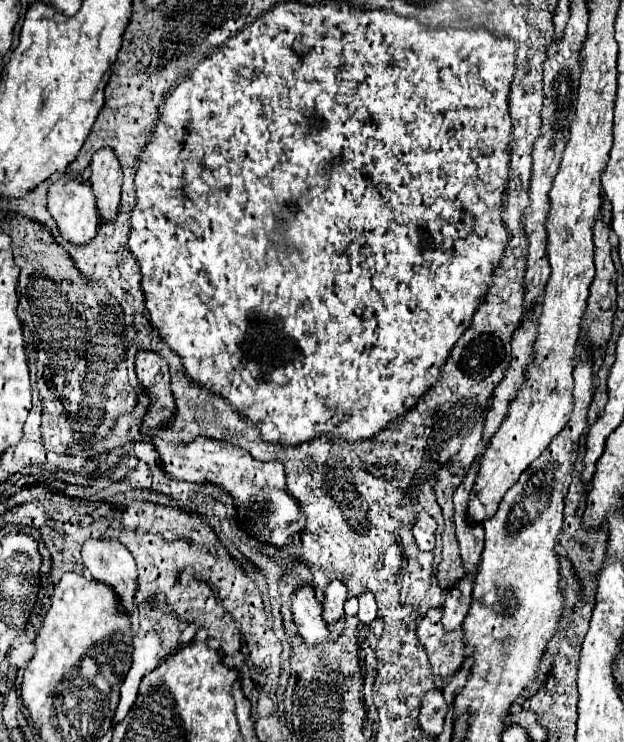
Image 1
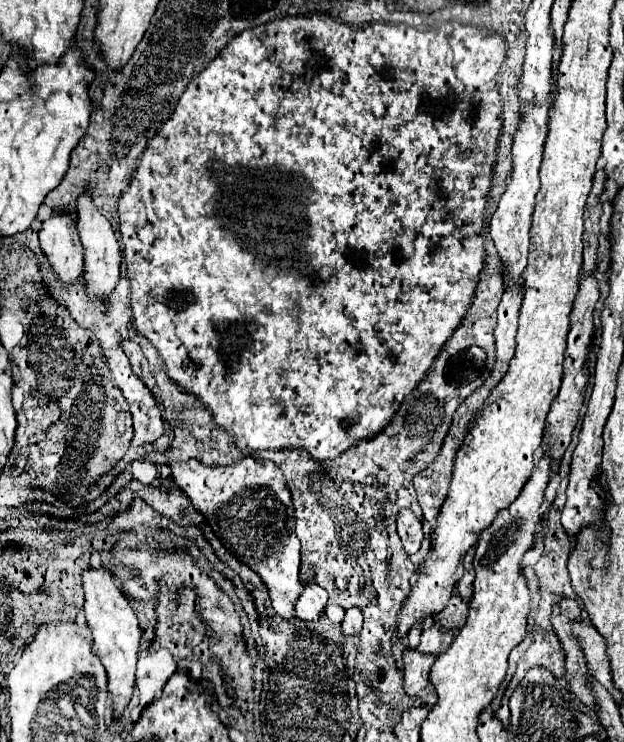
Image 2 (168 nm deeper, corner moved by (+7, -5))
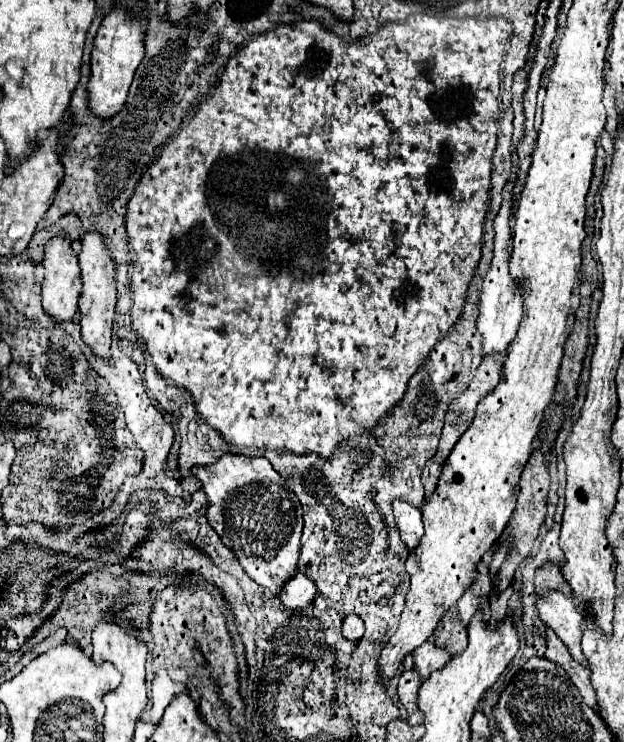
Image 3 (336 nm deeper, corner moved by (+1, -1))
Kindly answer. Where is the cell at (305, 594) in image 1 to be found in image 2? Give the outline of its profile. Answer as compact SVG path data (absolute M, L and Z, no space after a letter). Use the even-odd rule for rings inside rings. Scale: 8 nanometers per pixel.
M246 457L234 465L204 465L198 463L198 459L190 461L170 461L172 469L172 481L190 497L194 507L208 519L212 531L222 541L222 545L238 557L242 563L252 567L264 581L264 585L270 591L272 607L280 617L294 619L294 603L298 601L298 595L302 593L302 583L298 579L298 565L300 565L300 543L294 533L294 507L292 507L292 495L286 487L284 475L278 465L272 461Z

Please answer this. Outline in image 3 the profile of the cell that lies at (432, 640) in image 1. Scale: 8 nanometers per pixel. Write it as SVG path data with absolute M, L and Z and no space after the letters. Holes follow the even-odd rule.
M414 669L404 671L402 677L400 677L400 681L398 681L400 709L404 713L404 719L410 725L420 725L422 723L422 713L418 711L418 705L416 705L420 683L422 683L422 679L420 679L420 675Z

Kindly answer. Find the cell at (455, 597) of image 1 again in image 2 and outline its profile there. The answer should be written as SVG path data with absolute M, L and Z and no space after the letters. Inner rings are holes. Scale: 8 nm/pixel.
M432 625L432 627L428 627L422 633L418 649L424 651L424 653L438 655L438 653L442 653L442 651L448 649L448 645L452 643L452 639L454 639L454 631L442 631L442 627Z

